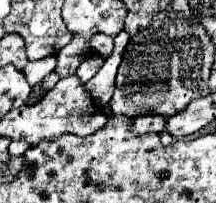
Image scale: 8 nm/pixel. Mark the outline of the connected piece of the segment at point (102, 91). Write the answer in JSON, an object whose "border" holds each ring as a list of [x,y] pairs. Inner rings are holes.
{"border":[[[121,32],[119,36],[115,36],[113,54],[105,60],[105,64],[99,68],[99,72],[91,80],[89,92],[91,92],[93,100],[100,104],[99,106],[102,108],[109,104],[115,91],[115,76],[117,76],[117,68],[119,68],[119,62],[121,62],[121,56],[123,56],[123,50],[125,50],[127,42],[129,42],[127,32]]]}

